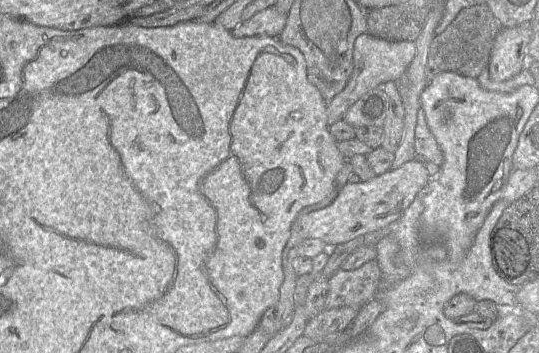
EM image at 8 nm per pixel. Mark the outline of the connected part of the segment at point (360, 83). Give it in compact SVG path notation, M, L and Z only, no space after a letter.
M369 32L358 36L354 45L352 76L343 91L328 101L326 108L328 125L343 119L348 109L365 93L387 81L397 81L409 68L416 52L417 46L413 41L389 41L375 37Z

